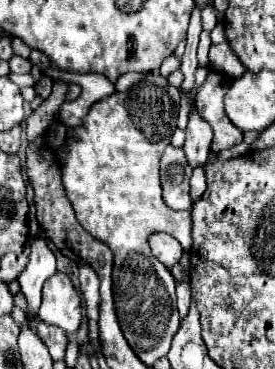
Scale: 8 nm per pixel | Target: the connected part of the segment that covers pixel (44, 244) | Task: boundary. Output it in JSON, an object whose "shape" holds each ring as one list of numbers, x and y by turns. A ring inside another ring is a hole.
{"shape":[[39,232,37,236,31,238,31,256,27,268,19,274,19,284,21,292,27,296,29,302,29,312,37,314,39,304,41,304,41,288,47,278,51,278,57,268,55,268,55,252,51,250,47,236]]}

